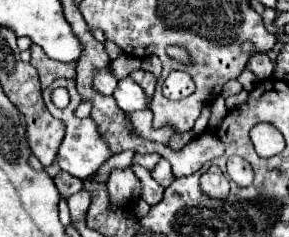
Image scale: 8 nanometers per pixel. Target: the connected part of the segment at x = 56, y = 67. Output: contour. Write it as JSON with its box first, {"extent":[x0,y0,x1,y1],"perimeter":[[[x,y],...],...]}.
{"extent":[30,45,76,89],"perimeter":[[[32,45],[30,47],[30,53],[32,53],[32,59],[30,63],[38,69],[38,75],[40,75],[40,85],[42,89],[50,87],[50,83],[58,77],[66,77],[66,79],[74,79],[74,71],[76,71],[76,63],[60,63],[60,61],[54,61],[54,59],[48,59],[46,53],[38,47],[38,45]]]}

